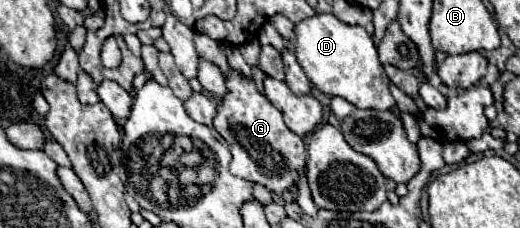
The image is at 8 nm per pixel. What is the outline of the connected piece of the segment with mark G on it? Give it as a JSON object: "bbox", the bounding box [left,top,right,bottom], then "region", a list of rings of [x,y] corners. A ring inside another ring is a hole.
{"bbox":[213,71,307,195],"region":[[[229,71],[225,85],[227,93],[217,109],[213,127],[227,141],[233,155],[231,173],[251,183],[265,185],[275,195],[283,195],[283,191],[289,191],[297,185],[299,175],[305,171],[307,149],[303,139],[285,125],[281,113],[267,101],[263,93],[259,93],[251,77],[241,77],[237,71]]]}

